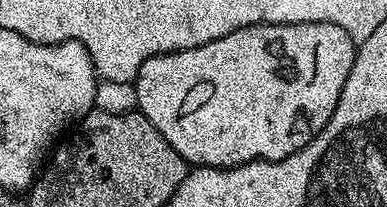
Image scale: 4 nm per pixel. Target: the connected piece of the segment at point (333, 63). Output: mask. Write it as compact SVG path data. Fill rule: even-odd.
M308 22L307 24L253 24L247 28L236 30L232 34L224 34L224 38L216 38L216 42L204 42L204 46L196 46L179 52L169 52L148 58L144 66L140 66L138 77L132 82L138 99L137 111L164 134L164 138L176 154L185 158L187 165L200 168L235 168L253 160L283 160L299 152L301 148L332 118L338 105L340 94L344 90L344 82L348 82L348 74L352 70L356 41L344 29L328 22Z

